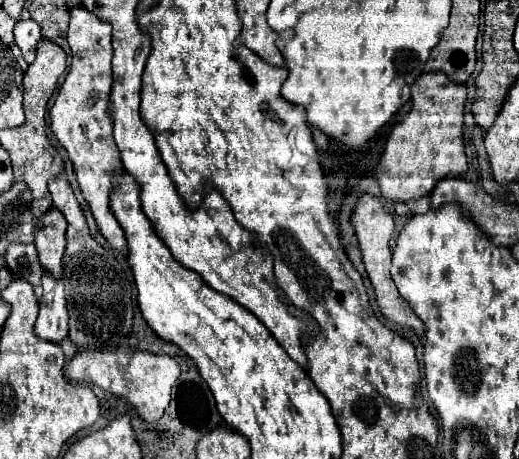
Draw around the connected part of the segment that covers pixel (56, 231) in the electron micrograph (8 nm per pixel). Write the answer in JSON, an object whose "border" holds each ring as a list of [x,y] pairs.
{"border":[[[52,208],[36,220],[36,240],[38,258],[42,268],[54,278],[62,276],[62,256],[66,248],[66,222],[60,210]]]}

